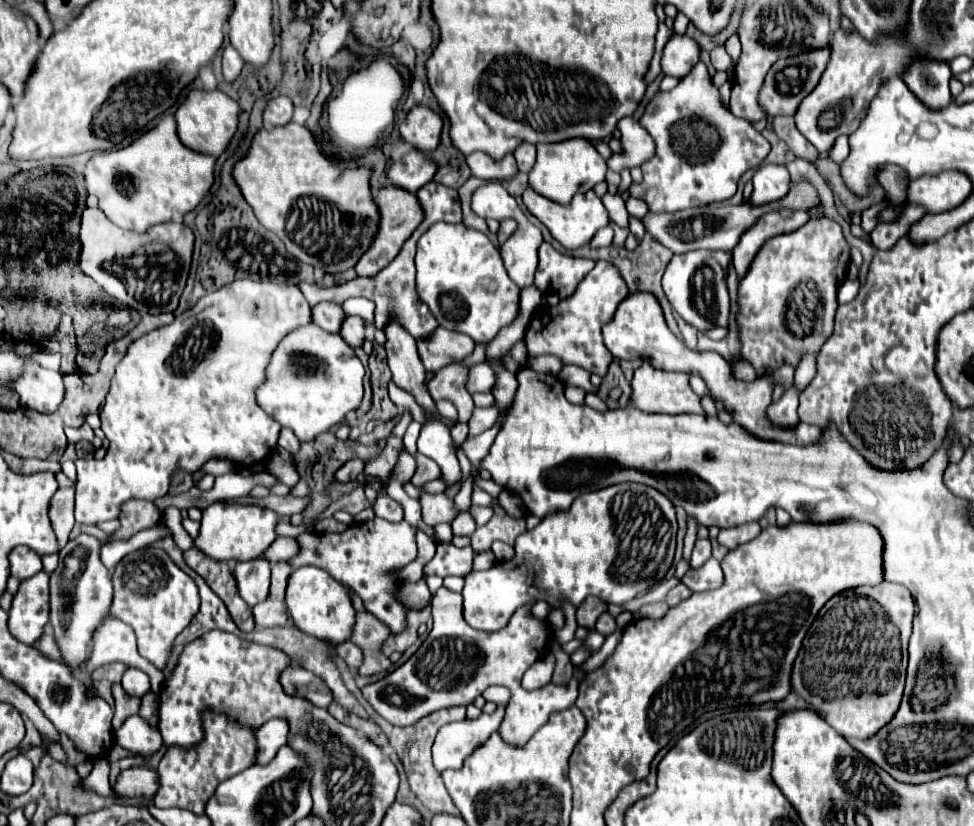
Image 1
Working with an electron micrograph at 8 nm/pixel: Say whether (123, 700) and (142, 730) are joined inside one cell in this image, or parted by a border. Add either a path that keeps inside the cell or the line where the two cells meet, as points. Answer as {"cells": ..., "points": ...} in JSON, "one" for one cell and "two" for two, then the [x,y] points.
{"cells":"two","points":[[115,730],[120,729],[120,727],[122,727],[124,721],[126,721],[128,717],[139,714]]}

